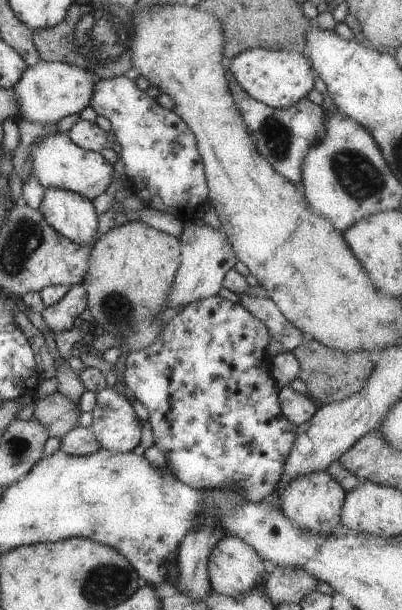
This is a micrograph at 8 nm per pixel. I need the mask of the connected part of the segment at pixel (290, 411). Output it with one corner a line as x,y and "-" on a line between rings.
289,385
280,388
278,398
283,414
297,426
308,422
319,408
309,395
295,392

